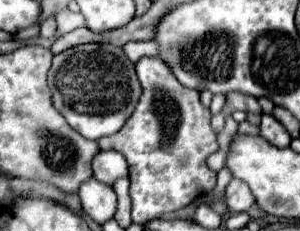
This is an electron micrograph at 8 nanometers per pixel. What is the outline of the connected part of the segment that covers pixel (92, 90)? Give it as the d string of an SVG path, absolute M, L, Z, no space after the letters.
M111 43L77 45L55 55L49 69L49 89L53 93L53 107L75 131L91 141L117 133L133 115L143 93L135 65L121 47Z

